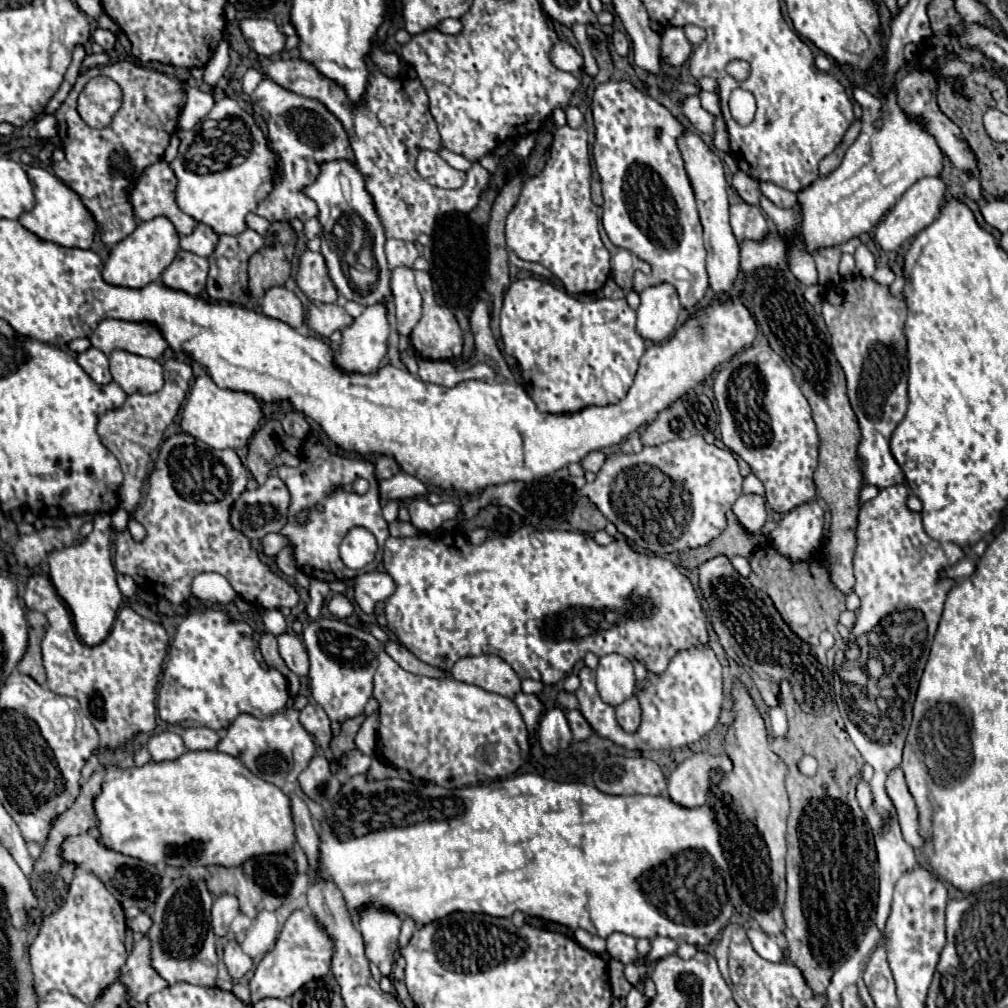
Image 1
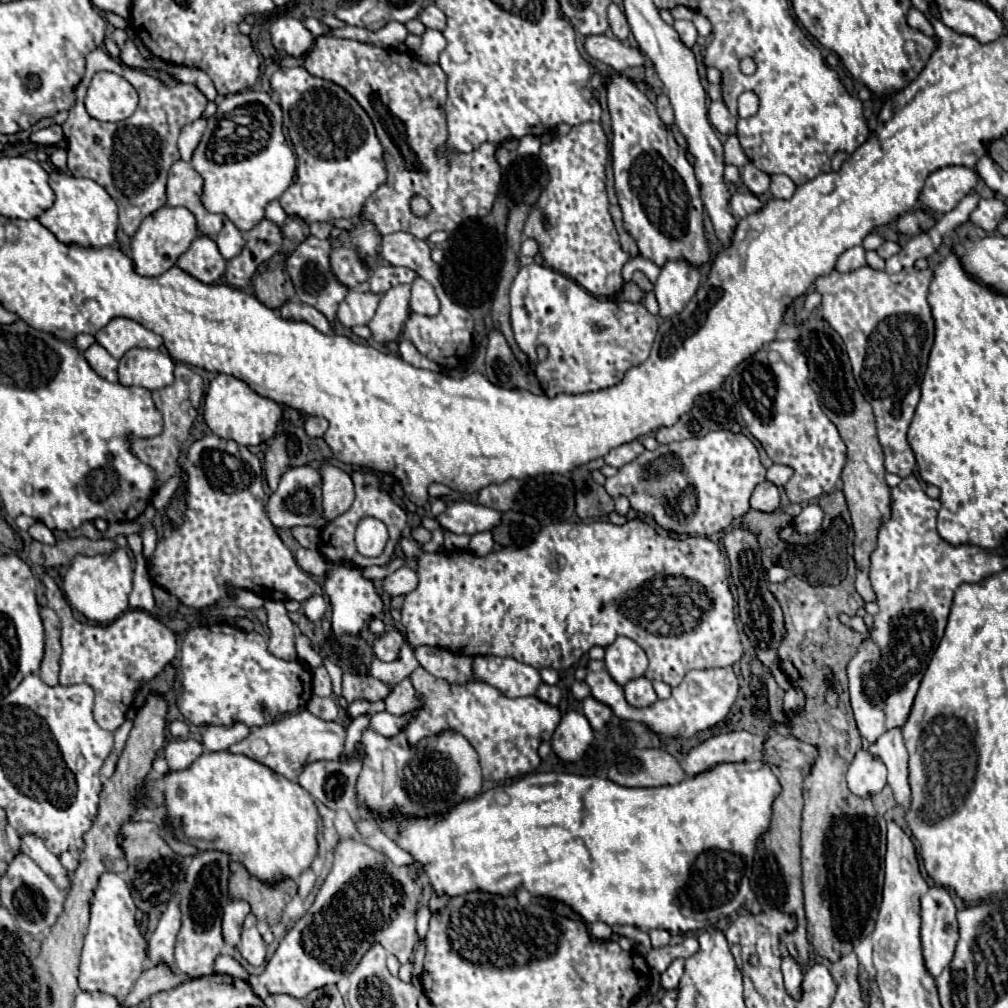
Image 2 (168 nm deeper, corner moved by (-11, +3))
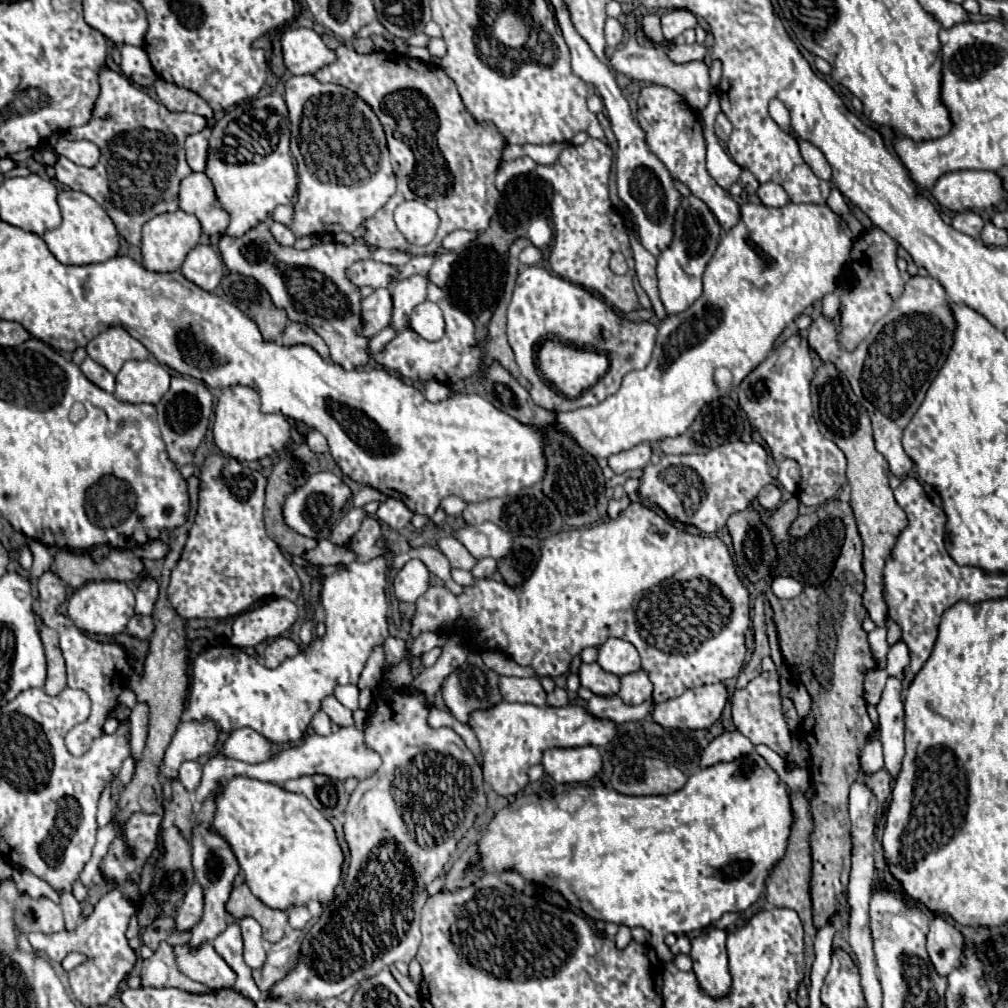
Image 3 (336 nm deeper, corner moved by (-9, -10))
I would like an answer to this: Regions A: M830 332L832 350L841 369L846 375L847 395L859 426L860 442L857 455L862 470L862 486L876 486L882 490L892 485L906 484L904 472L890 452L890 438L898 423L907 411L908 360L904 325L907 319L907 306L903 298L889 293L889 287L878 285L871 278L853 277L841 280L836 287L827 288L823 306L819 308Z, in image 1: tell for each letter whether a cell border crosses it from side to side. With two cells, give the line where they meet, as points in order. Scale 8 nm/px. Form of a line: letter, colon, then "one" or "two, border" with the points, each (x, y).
A: one

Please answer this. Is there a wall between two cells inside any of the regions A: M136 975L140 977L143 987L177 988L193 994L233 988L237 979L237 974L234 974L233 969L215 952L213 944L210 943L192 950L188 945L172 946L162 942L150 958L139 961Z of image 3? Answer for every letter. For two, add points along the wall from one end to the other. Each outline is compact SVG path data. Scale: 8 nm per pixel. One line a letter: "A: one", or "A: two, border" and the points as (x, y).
A: two, border (174, 946), (173, 953), (177, 967), (194, 980), (201, 982), (209, 990)

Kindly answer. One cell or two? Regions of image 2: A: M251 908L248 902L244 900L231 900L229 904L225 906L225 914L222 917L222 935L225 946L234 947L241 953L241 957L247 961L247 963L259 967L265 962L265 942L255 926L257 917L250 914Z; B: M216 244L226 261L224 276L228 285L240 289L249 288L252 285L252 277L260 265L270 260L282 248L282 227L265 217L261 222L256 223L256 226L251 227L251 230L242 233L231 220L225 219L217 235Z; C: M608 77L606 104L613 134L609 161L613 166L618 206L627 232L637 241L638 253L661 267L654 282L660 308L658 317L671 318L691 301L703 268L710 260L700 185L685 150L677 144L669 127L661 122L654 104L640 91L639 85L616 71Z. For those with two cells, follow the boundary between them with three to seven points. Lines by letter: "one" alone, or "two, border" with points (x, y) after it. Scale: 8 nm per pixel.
A: two, border (249, 914), (243, 919), (236, 947)
B: two, border (243, 233), (245, 242), (242, 249), (226, 261)
C: two, border (659, 266), (667, 259), (682, 258), (702, 268)

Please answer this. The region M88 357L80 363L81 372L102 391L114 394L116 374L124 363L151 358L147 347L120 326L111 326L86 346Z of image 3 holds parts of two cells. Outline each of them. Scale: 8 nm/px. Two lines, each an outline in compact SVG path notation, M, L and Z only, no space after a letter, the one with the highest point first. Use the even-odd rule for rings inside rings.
M111 326L86 346L87 355L112 375L119 373L124 363L131 360L146 360L151 358L147 347L129 335L120 326Z
M89 356L80 363L80 368L83 375L91 383L94 383L102 391L114 394L116 389L116 375L112 375L105 367L93 361Z

